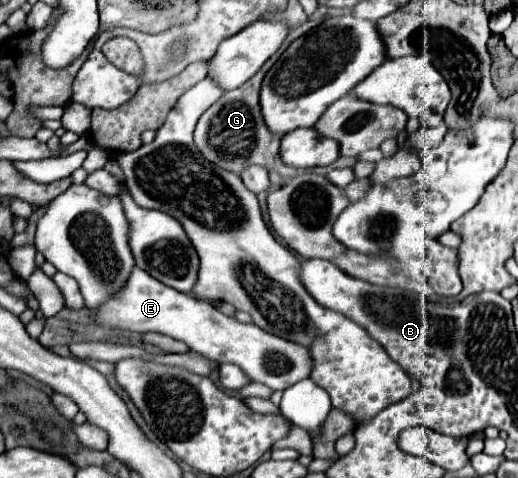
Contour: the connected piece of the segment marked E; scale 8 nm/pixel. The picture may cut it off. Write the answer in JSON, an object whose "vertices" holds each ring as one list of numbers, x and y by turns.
{"vertices":[[134,269,124,289,94,313,96,321,102,325,136,333,156,331,184,341,192,351,216,363,236,363,252,381,264,383,274,391,284,391,290,385,310,377,310,369,314,367,310,351,304,349,304,345,286,341,278,335,262,331,256,325,240,323,234,317,226,317,210,303,192,299,186,293,162,285,144,273,144,269]]}

